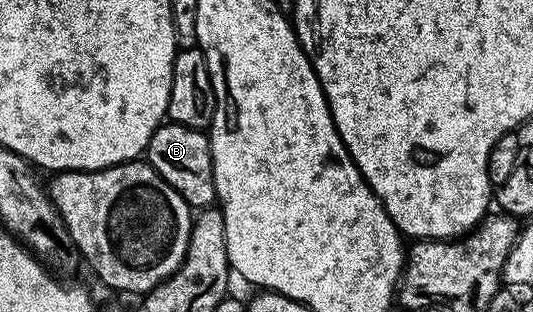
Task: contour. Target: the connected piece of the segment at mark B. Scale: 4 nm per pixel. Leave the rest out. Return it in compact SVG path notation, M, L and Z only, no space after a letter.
M168 121L153 132L145 151L145 158L192 208L207 208L216 201L211 140L204 131Z

